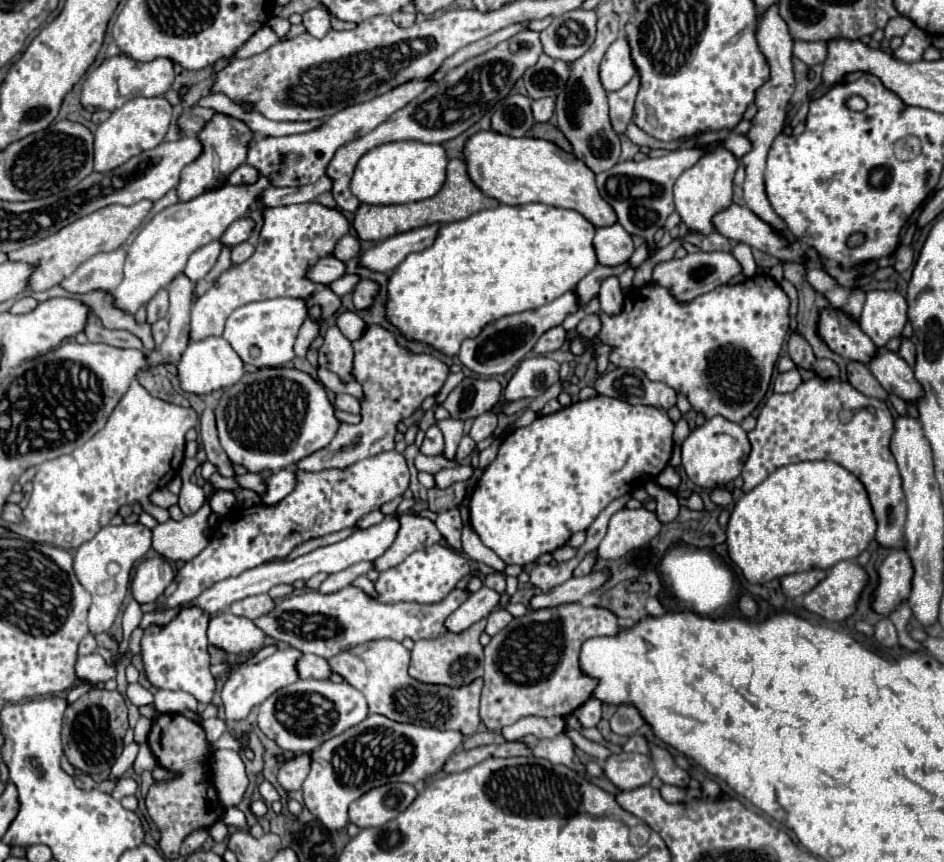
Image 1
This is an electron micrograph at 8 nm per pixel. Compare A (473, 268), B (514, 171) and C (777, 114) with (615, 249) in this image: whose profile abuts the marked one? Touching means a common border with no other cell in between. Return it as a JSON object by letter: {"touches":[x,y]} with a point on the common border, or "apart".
{"A":{"touches":[594,246]},"B":{"touches":[606,225]},"C":"apart"}

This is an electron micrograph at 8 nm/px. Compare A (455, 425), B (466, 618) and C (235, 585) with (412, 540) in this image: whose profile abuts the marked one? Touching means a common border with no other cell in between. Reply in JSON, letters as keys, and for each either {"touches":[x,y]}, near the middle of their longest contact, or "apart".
{"A":"apart","B":"apart","C":{"touches":[392,541]}}

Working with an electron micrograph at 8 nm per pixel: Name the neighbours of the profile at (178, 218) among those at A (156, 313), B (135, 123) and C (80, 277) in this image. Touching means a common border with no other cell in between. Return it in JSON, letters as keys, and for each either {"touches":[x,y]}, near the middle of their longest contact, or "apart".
{"A":{"touches":[155,294]},"B":"apart","C":{"touches":[123,271]}}

